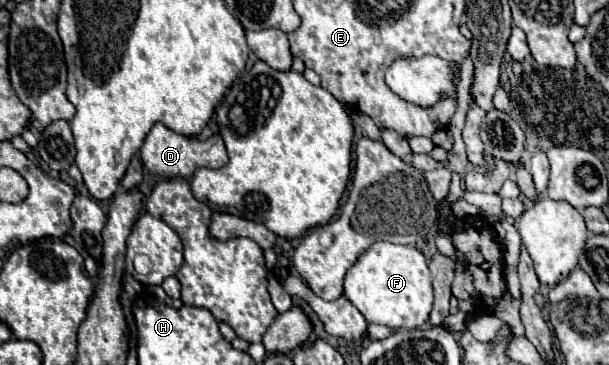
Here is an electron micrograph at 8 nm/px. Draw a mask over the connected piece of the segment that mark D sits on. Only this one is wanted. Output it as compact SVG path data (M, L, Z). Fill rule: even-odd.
M157 123L149 131L149 135L141 147L141 161L149 169L151 175L159 175L159 177L167 177L167 179L191 177L201 167L219 169L219 167L227 165L227 151L225 151L221 135L213 135L207 141L187 139L187 137L177 135L175 131L167 129L163 123Z

